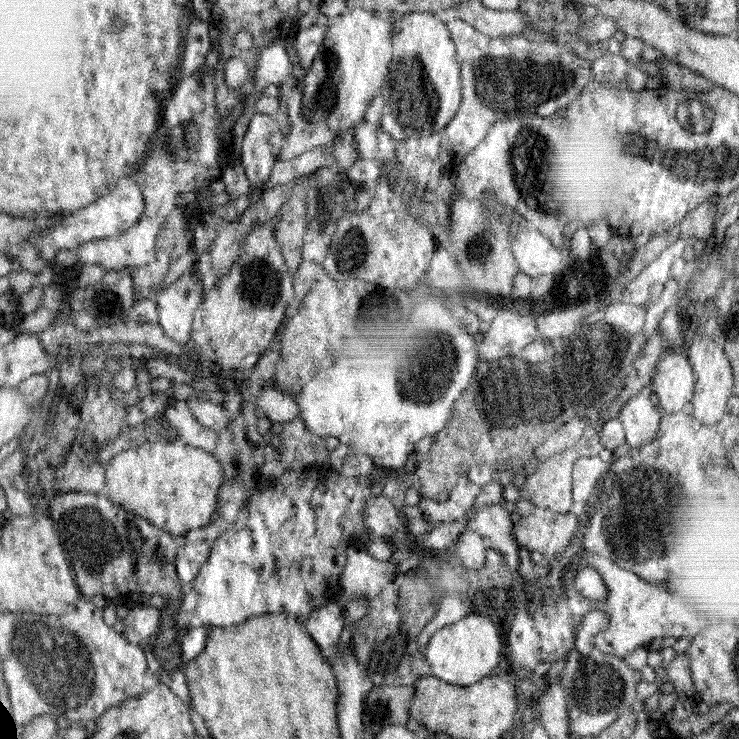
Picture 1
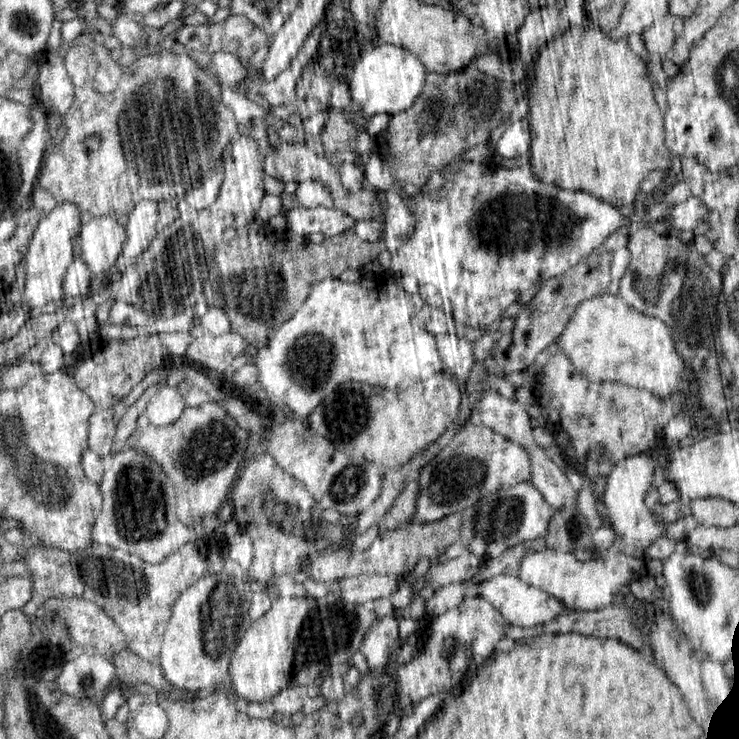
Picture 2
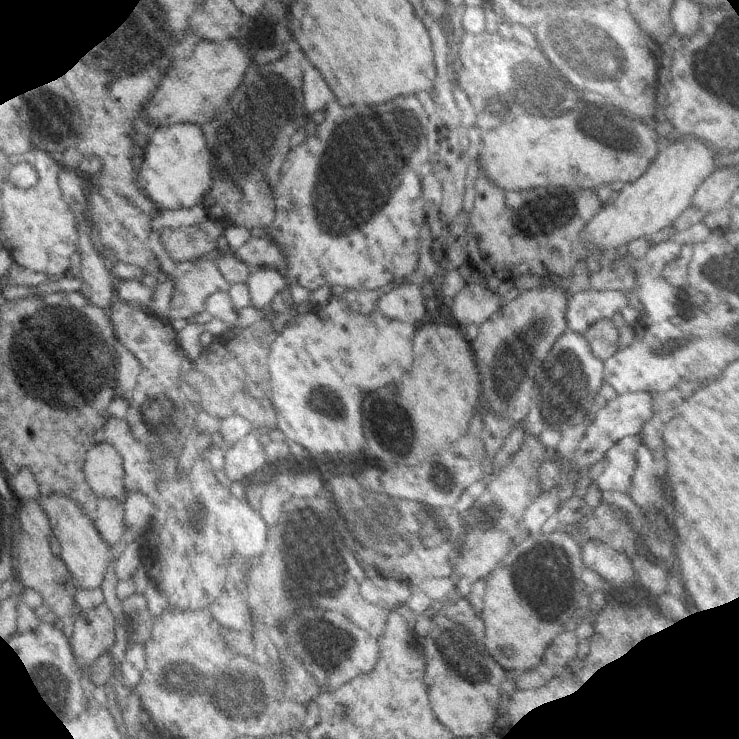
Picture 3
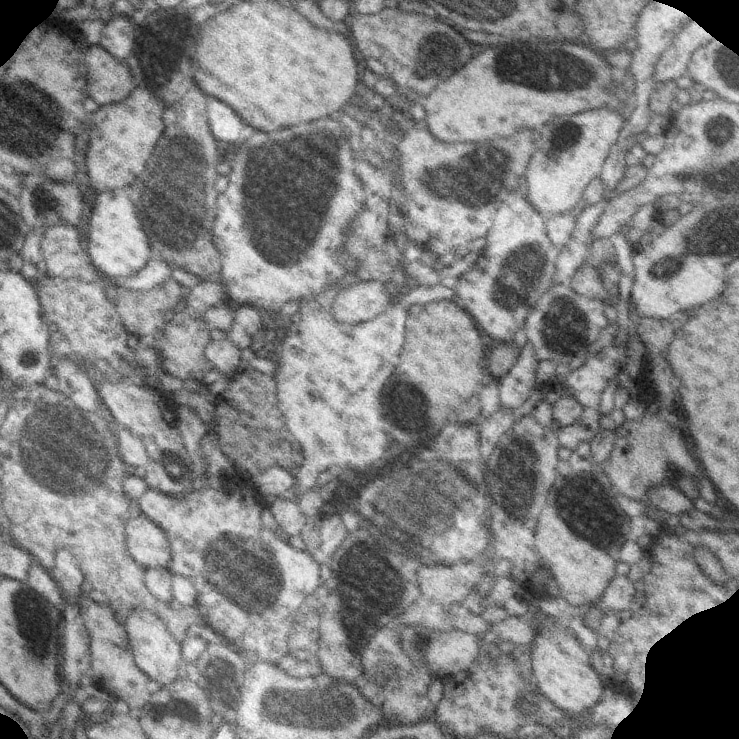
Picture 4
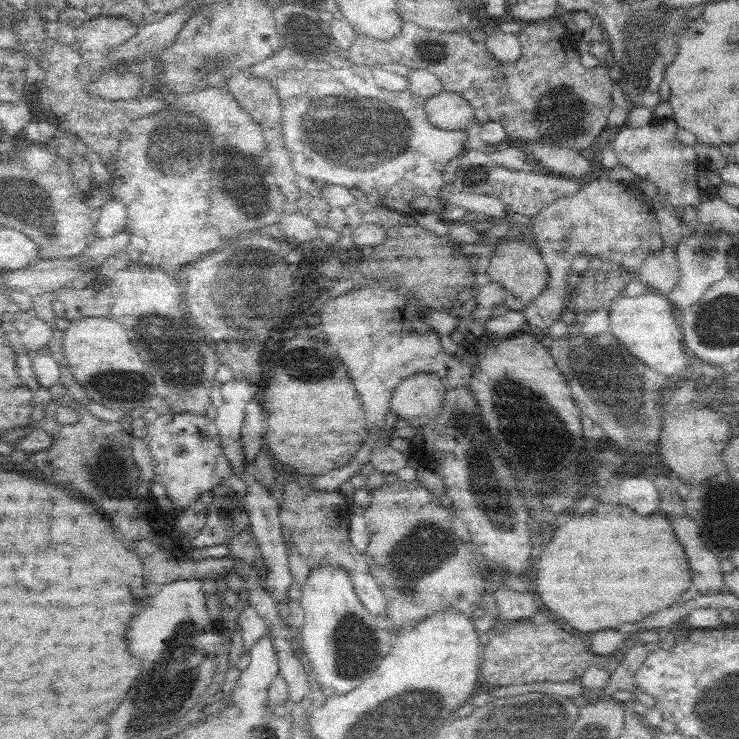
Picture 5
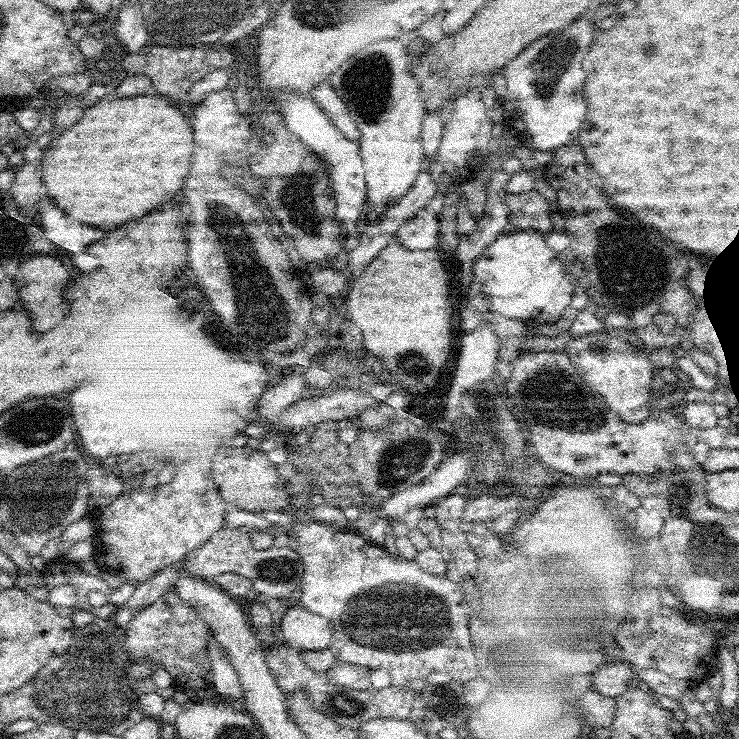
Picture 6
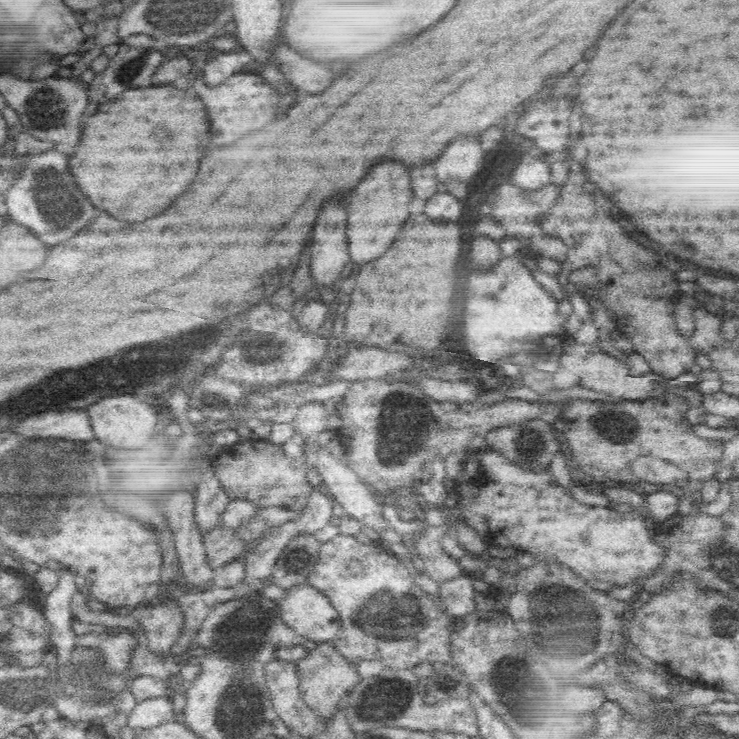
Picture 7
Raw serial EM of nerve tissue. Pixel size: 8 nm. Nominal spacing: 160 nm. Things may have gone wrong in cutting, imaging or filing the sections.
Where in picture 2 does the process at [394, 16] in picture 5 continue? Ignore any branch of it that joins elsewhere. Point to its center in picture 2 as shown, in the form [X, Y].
[50, 250]

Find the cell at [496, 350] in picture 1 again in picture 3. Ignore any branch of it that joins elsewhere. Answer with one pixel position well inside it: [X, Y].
[244, 457]

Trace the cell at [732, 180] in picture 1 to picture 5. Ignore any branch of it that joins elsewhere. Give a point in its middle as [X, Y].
[230, 33]

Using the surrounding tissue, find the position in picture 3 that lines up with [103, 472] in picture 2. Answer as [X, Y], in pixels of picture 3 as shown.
[266, 643]

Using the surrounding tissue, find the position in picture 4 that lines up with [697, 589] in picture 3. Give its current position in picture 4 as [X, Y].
[736, 491]

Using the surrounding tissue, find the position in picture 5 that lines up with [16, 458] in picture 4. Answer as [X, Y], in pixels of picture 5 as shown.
[584, 75]

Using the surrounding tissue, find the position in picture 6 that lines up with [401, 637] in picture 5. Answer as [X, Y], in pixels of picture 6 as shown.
[322, 92]

